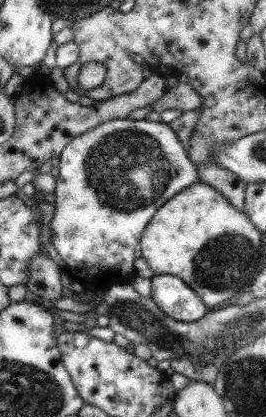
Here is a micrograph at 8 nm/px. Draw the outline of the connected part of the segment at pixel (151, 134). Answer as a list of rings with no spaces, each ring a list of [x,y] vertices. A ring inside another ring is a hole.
[[[128,117],[103,122],[95,126],[94,129],[79,134],[78,137],[72,138],[58,157],[59,175],[55,179],[55,190],[53,192],[55,202],[52,204],[54,205],[54,214],[52,214],[50,220],[50,234],[52,235],[48,241],[52,244],[58,256],[60,256],[60,260],[64,262],[66,277],[70,280],[80,282],[86,291],[93,291],[98,294],[111,286],[128,283],[126,282],[126,278],[132,278],[132,274],[134,274],[134,266],[132,266],[132,262],[134,262],[134,250],[136,250],[136,246],[138,246],[138,240],[143,236],[143,230],[146,229],[146,224],[151,223],[154,214],[158,212],[168,200],[174,197],[176,193],[180,193],[186,189],[187,186],[199,182],[198,171],[194,170],[194,164],[190,164],[190,160],[186,158],[186,154],[184,154],[180,142],[178,142],[178,138],[176,138],[176,134],[168,128],[168,123],[147,121],[146,119],[134,120],[128,119]]]

